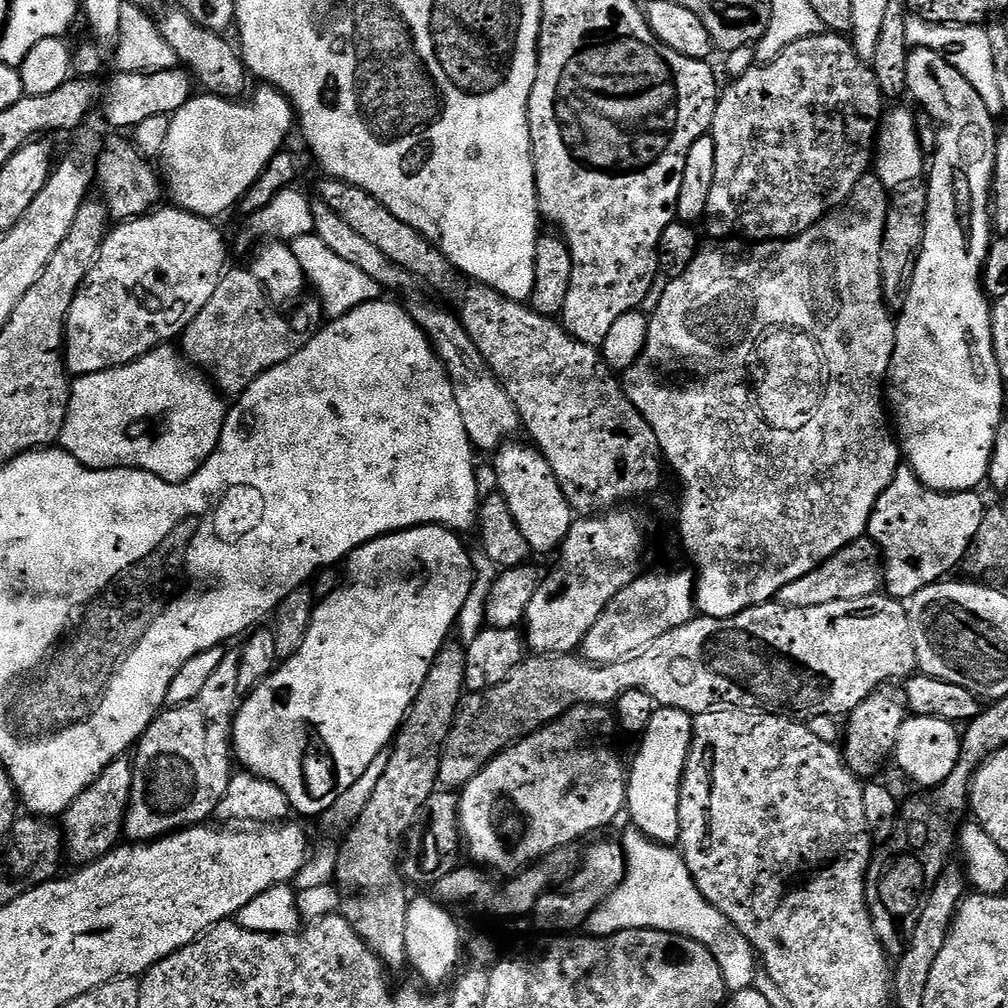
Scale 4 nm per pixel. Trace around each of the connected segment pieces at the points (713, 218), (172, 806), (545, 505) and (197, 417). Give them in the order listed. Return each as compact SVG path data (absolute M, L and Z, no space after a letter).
M821 34L786 46L781 56L769 64L757 63L731 83L721 91L714 110L710 133L714 138L714 186L710 186L703 227L708 227L710 235L720 236L716 238L792 240L813 228L829 210L841 207L854 186L869 175L876 134L886 112L878 78L872 73L871 63L856 53L847 35Z
M225 651L218 670L214 670L213 676L206 682L206 690L202 690L202 694L198 694L198 698L194 698L188 704L183 704L177 708L164 708L153 720L152 725L144 731L144 735L138 741L138 749L136 756L134 755L134 782L132 783L132 793L130 794L130 802L128 803L128 813L124 815L124 836L132 842L147 842L150 840L159 840L162 836L170 836L173 832L178 832L182 828L191 828L200 826L205 823L204 820L209 815L215 813L218 802L222 802L222 798L228 792L228 783L232 781L234 775L234 749L232 747L232 721L236 719L236 709L242 699L242 695L238 690L238 670L241 653L239 651Z
M509 438L494 452L494 465L498 476L498 491L506 498L518 528L522 530L533 553L552 552L559 549L574 519L574 509L569 504L550 462L531 443L523 444L520 438Z
M161 346L123 368L111 368L73 379L72 397L59 447L78 458L78 462L87 468L141 468L171 484L183 484L189 480L220 445L226 403L213 381L177 349L176 352L172 346Z

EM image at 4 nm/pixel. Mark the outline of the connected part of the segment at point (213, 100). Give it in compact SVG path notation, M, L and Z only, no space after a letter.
M271 86L254 92L252 100L243 102L196 94L170 118L162 176L175 207L209 218L233 211L264 167L287 145L288 135L294 132L292 104Z

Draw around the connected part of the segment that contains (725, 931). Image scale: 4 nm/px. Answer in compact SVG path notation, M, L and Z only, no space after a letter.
M628 826L628 829L625 830L622 847L624 850L625 867L622 882L603 903L599 904L591 912L582 925L583 931L590 936L613 936L622 930L662 930L663 932L673 932L679 936L690 938L702 946L706 946L706 950L710 950L710 954L714 954L714 958L724 975L724 981L729 993L741 992L753 987L757 983L756 968L758 972L758 953L756 949L736 929L734 922L730 922L730 918L726 918L726 914L722 914L722 910L715 908L704 897L702 890L698 890L698 886L686 866L683 855L675 847L652 840L635 826Z

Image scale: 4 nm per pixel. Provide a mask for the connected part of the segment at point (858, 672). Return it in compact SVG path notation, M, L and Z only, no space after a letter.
M877 594L866 598L854 598L850 602L826 602L826 606L810 606L809 608L791 608L779 602L766 604L755 604L752 608L742 610L730 618L710 618L703 614L697 615L686 626L678 630L670 630L670 634L662 634L662 638L654 641L649 648L637 652L635 656L627 656L622 662L613 664L592 664L585 660L583 655L569 654L566 656L542 656L539 654L529 655L516 667L514 674L506 678L506 682L498 682L498 686L490 686L481 692L473 692L465 695L460 702L460 709L456 711L456 717L452 723L452 733L448 735L448 741L444 744L444 753L440 756L440 778L439 783L448 790L460 790L470 782L470 778L477 776L490 761L518 740L525 740L530 734L534 734L539 728L545 728L547 724L553 724L560 720L572 708L581 708L584 704L595 704L597 706L615 705L616 699L626 690L646 690L654 697L659 707L676 707L678 710L691 714L710 712L717 708L746 708L757 712L775 712L787 714L792 718L811 718L818 715L828 715L835 718L847 717L856 707L877 688L887 685L889 682L896 682L901 678L907 678L917 671L918 654L914 644L913 617L908 617L908 612L903 603L895 596Z

